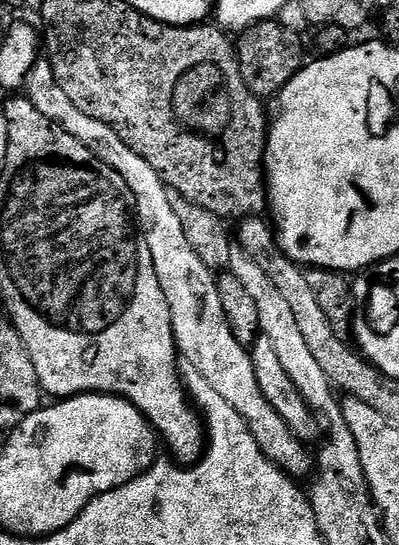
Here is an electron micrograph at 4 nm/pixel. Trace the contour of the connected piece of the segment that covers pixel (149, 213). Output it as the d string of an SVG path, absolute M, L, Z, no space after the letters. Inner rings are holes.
M37 62L28 75L26 85L28 101L36 107L38 114L46 114L56 124L60 124L78 142L82 142L98 159L103 160L111 171L116 172L128 184L128 191L134 197L134 212L142 225L142 239L147 247L154 274L158 274L158 286L162 286L162 294L170 306L170 318L176 335L176 347L179 355L191 368L198 370L230 406L248 425L248 431L264 451L264 457L272 461L277 468L293 478L301 478L313 471L314 456L307 452L305 441L297 440L290 426L274 410L258 384L256 371L252 365L249 349L240 344L232 331L232 324L223 309L219 296L217 277L213 269L204 264L202 258L191 248L186 238L183 224L178 214L170 206L167 198L169 185L120 137L106 122L98 118L90 118L90 114L82 114L78 106L62 90L62 86L53 74L47 62ZM144 223L144 224L143 224ZM213 276L213 277L212 277Z

